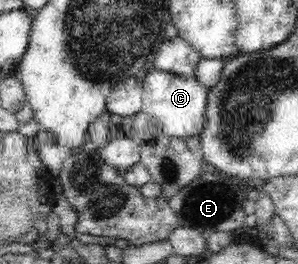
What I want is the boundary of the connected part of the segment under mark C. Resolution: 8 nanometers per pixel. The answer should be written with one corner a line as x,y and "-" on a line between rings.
152,71
142,74
143,106
142,111
154,117
165,134
185,139
200,135
203,130
203,117
207,106
208,88
195,77
182,77
166,71

